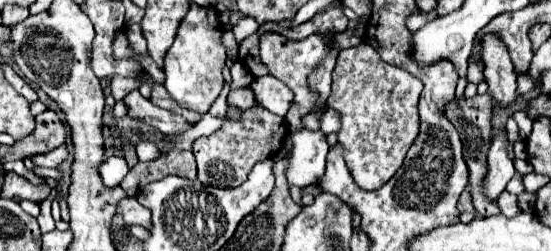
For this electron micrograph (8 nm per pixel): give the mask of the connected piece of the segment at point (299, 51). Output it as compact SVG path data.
M265 33L261 37L261 59L267 65L269 73L281 79L295 93L295 101L285 115L289 129L301 129L301 117L307 115L317 101L317 93L307 87L307 77L319 65L319 61L323 61L325 51L327 51L325 39L319 35L311 35L303 41L287 41L283 35L277 35L277 33Z

